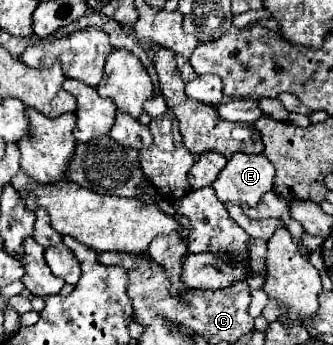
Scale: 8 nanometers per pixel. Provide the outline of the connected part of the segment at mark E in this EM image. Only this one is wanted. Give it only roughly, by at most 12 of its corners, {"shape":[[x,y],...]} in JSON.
{"shape":[[234,154],[212,184],[224,204],[256,206],[274,166],[262,154]]}

